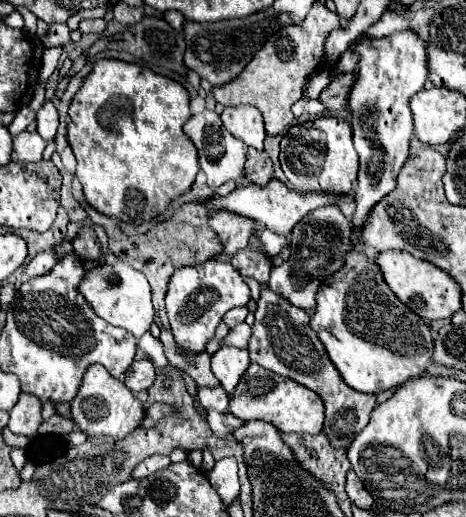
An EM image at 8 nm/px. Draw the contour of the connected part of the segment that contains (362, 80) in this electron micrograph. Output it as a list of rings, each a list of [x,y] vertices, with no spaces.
[[[402,31],[382,39],[362,39],[354,45],[360,55],[360,71],[350,93],[350,123],[354,131],[354,147],[360,155],[358,183],[354,185],[356,211],[352,227],[356,233],[366,225],[374,205],[396,187],[396,177],[408,159],[408,145],[412,139],[412,113],[408,101],[412,93],[424,87],[428,77],[426,41],[418,33]]]

